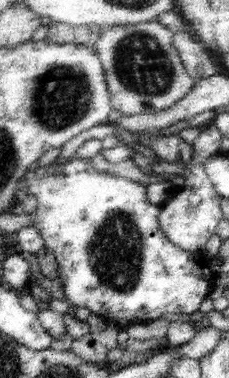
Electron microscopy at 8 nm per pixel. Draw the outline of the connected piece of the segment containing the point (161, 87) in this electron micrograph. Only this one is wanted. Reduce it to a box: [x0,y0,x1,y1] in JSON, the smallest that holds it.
[93,21,195,116]

